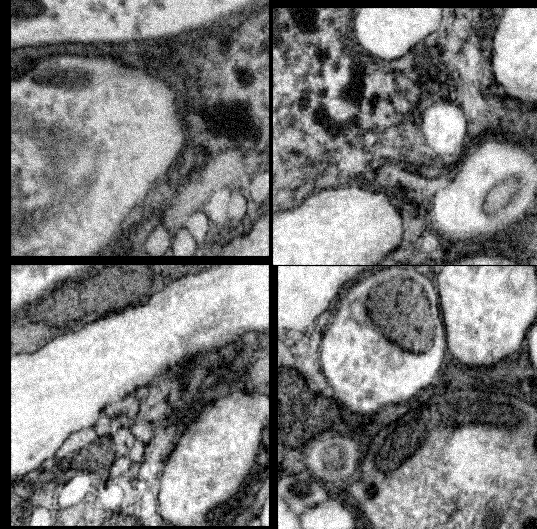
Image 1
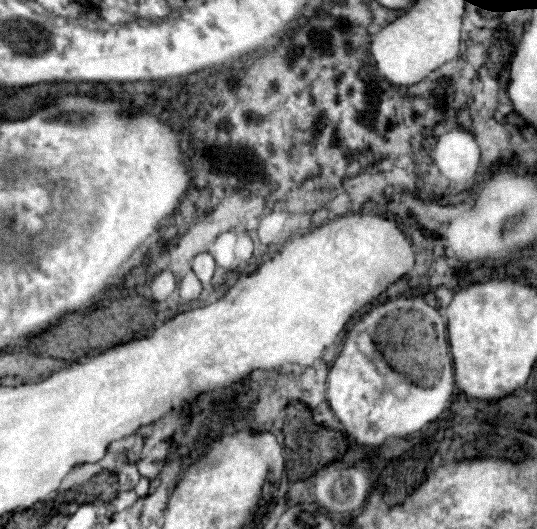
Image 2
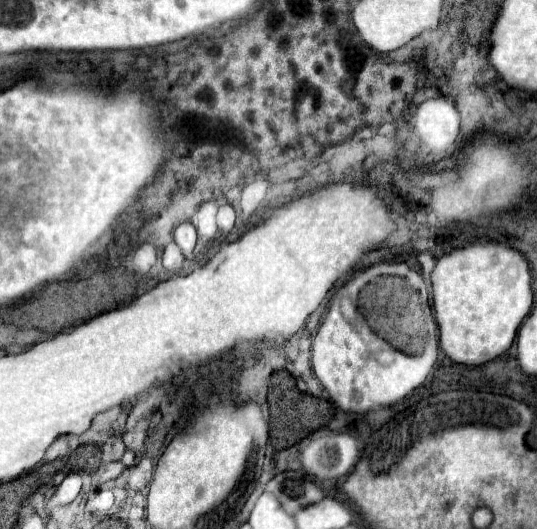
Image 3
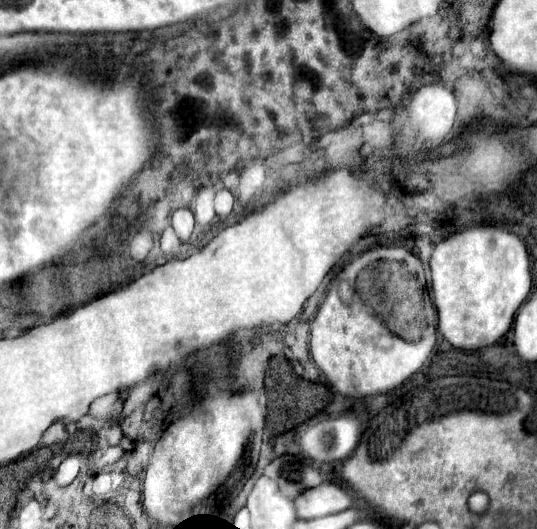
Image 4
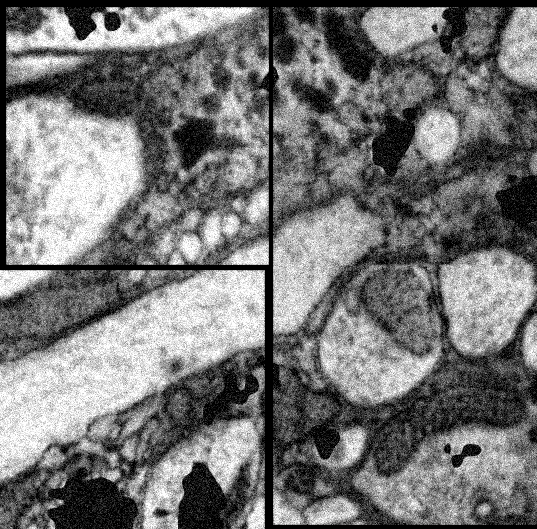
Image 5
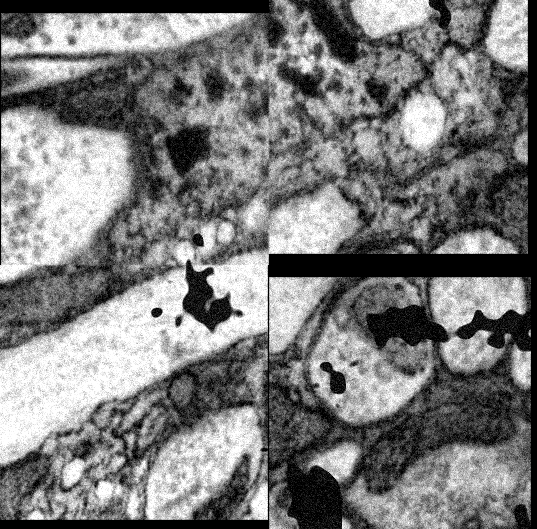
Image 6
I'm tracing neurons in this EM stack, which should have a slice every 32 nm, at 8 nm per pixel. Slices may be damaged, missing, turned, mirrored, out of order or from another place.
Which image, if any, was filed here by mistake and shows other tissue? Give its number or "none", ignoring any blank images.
none

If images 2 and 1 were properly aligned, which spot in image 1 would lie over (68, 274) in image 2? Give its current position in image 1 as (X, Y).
(62, 236)

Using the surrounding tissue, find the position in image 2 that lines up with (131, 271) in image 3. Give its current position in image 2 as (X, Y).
(148, 301)

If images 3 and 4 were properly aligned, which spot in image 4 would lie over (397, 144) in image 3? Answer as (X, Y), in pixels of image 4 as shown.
(395, 129)

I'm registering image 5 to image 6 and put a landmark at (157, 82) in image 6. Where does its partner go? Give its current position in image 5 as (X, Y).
(162, 75)

